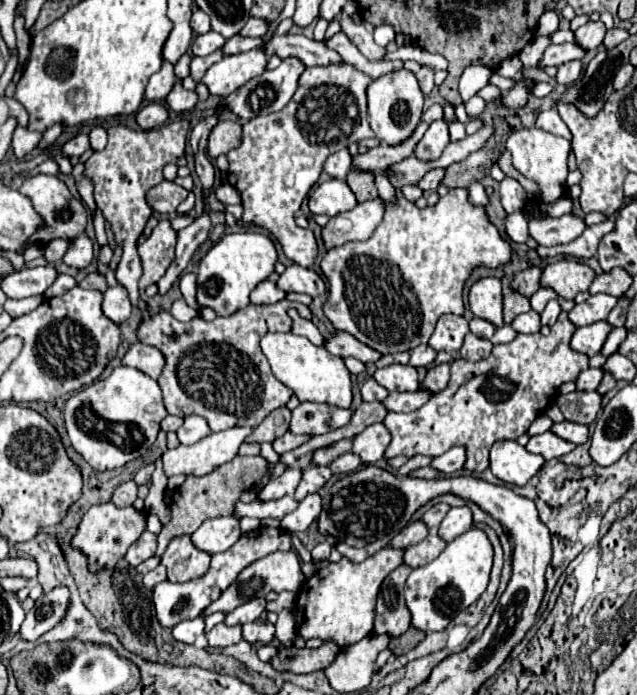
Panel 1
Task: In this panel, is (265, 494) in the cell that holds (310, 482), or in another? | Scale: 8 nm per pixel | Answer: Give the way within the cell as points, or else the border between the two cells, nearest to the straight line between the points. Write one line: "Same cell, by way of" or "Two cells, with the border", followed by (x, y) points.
Two cells, with the border (293, 497), (293, 494), (295, 493), (295, 490), (297, 489), (297, 486), (299, 485), (299, 482), (301, 481), (303, 474), (305, 473), (305, 469)

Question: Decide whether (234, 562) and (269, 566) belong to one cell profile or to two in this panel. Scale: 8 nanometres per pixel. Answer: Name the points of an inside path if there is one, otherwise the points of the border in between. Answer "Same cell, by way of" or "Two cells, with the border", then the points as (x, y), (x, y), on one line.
Two cells, with the border (219, 599), (224, 595), (225, 590), (237, 579), (237, 576), (240, 576), (240, 573), (249, 567), (249, 564), (268, 556), (270, 553), (292, 549)

